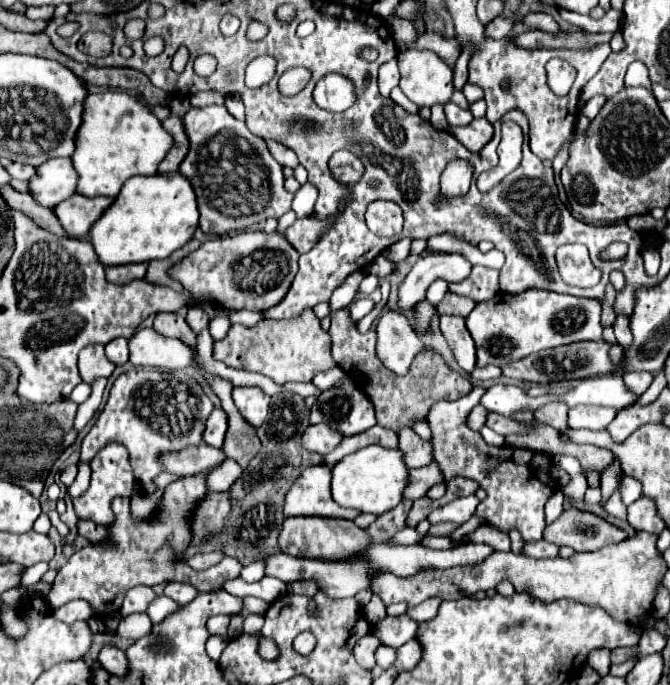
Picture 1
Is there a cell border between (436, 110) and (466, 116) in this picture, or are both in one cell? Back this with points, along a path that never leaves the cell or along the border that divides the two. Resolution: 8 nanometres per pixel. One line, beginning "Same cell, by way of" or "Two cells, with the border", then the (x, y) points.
Two cells, with the border (444, 105), (444, 112), (446, 113), (446, 118), (448, 120), (448, 126), (450, 126), (450, 129)

